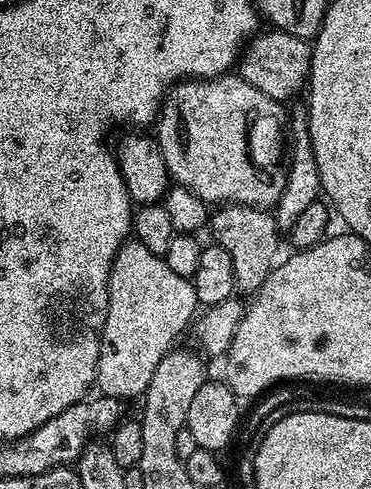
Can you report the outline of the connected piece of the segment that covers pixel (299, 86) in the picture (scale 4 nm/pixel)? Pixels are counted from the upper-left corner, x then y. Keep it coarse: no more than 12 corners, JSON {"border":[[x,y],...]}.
{"border":[[275,28],[257,33],[239,77],[281,104],[305,89],[311,45]]}

